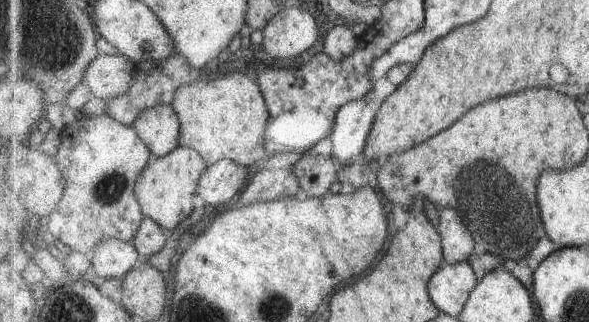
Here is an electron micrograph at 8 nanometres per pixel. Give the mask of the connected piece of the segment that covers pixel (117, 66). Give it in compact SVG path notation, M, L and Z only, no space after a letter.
M100 53L89 65L83 80L89 84L96 97L107 101L109 98L128 93L135 71L136 64L127 56L121 53Z

